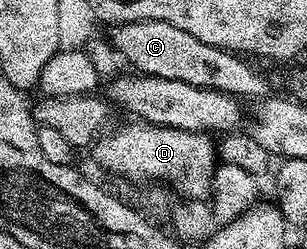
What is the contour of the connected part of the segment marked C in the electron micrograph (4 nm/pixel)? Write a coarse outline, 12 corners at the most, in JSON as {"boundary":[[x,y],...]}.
{"boundary":[[116,24],[109,41],[136,73],[236,98],[271,84],[242,55],[169,26]]}

